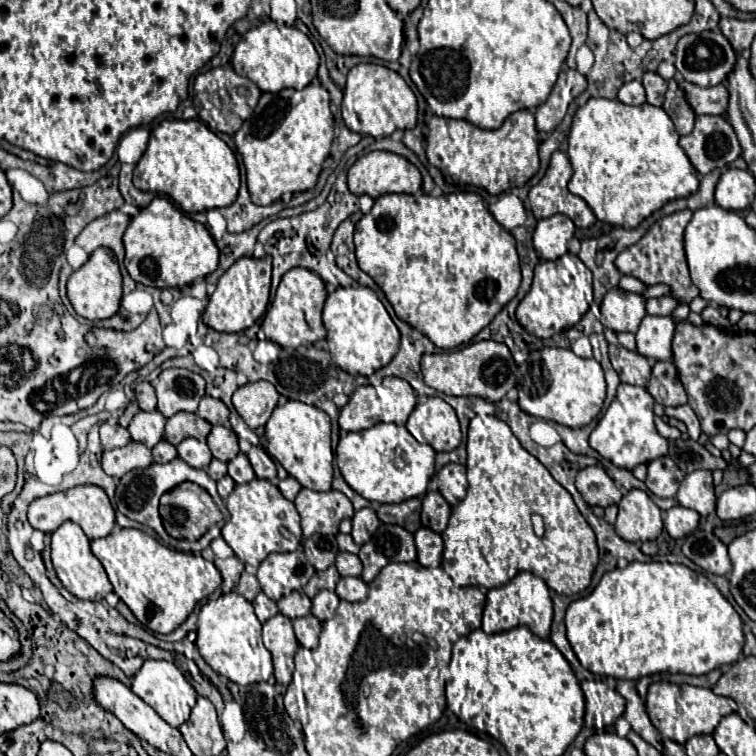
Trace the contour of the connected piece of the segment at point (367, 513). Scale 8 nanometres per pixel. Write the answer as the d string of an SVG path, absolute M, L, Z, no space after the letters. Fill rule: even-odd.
M366 507L366 509L360 509L354 513L354 525L352 525L352 537L358 545L364 545L372 535L374 531L378 529L380 521L374 513L374 509Z

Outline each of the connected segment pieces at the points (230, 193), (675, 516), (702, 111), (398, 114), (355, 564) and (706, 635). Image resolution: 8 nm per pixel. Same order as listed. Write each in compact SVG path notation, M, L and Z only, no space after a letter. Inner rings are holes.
M198 119L162 121L152 129L148 147L134 169L134 185L140 191L168 195L186 213L200 213L232 205L240 187L240 171L234 151Z
M676 505L676 507L672 507L672 509L666 511L664 529L668 531L670 537L680 539L680 537L690 535L698 527L698 521L700 521L700 515L696 511Z
M680 79L680 87L686 91L686 99L696 111L696 115L726 115L728 109L728 89L726 85L716 87L698 87Z
M360 63L350 69L342 101L342 119L350 131L372 137L384 137L392 135L396 129L414 129L416 115L416 95L396 71L374 63Z
M338 553L336 557L336 569L342 577L358 577L362 573L362 563L358 559L358 555L352 555L352 553Z
M634 561L628 563L628 567L624 569L604 573L590 595L568 605L566 631L568 641L582 667L592 671L594 675L634 681L652 673L704 675L722 665L732 665L740 657L744 647L740 615L704 573L696 573L684 565L658 561Z

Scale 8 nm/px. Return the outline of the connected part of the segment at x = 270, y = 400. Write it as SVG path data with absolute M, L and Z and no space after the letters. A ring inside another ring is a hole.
M256 381L238 387L232 395L232 403L246 425L250 429L256 429L260 425L266 425L272 409L278 405L278 397L280 395L272 383Z

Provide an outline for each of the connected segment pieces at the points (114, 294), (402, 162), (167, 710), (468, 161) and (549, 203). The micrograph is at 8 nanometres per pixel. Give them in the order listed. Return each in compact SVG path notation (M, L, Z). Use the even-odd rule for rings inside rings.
M96 249L90 259L76 269L68 279L68 299L78 315L84 319L108 319L120 309L122 299L122 273L110 249Z
M372 151L362 155L348 171L348 187L354 195L370 195L372 199L386 193L418 193L422 187L422 175L416 165L412 165L402 155L390 151Z
M148 659L142 665L142 669L132 677L132 691L140 699L144 699L172 727L180 727L184 721L188 721L190 709L196 703L196 691L186 681L186 677L182 675L182 671L174 663L170 663L170 661Z
M530 111L512 113L500 129L484 131L462 119L432 117L426 137L428 161L456 183L486 189L490 195L500 195L512 187L524 187L540 169L538 161L538 131Z
M556 151L550 159L546 175L528 193L530 209L536 219L562 213L568 215L576 227L590 227L596 221L596 217L592 217L592 209L588 207L588 203L582 197L576 197L568 191L570 177L572 167L568 155Z

